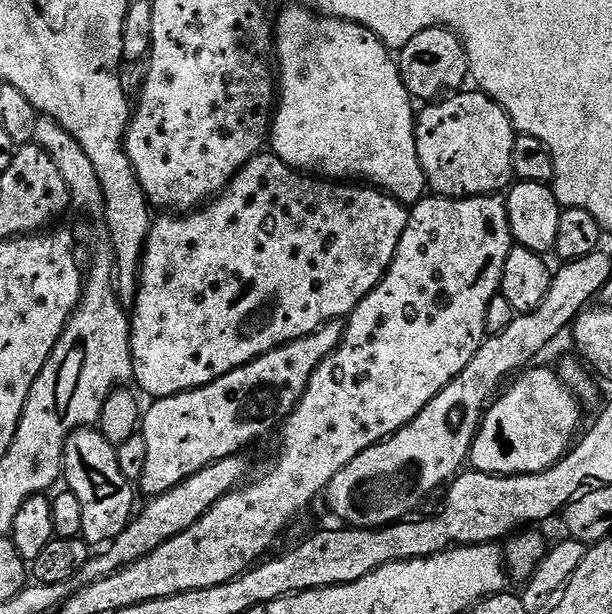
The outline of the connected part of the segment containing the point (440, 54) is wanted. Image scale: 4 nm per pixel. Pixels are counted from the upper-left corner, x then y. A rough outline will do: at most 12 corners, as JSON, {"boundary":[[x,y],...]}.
{"boundary":[[430,27],[398,48],[412,100],[435,101],[469,79],[454,31]]}

